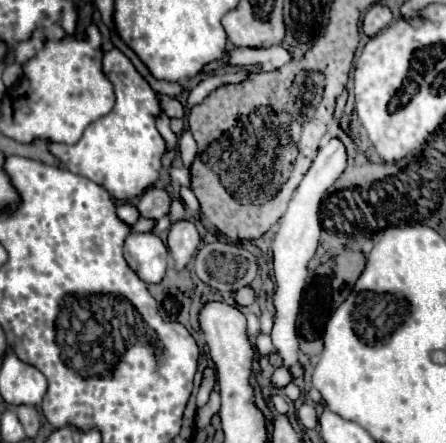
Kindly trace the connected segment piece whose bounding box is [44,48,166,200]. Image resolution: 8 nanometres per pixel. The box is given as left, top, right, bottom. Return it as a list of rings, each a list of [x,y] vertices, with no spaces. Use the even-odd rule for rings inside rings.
[[[112,48],[104,54],[102,72],[114,86],[116,104],[112,112],[86,126],[82,138],[76,144],[68,146],[58,142],[44,142],[44,146],[70,172],[86,176],[104,186],[116,200],[130,200],[160,178],[162,156],[166,152],[166,144],[156,130],[156,116],[160,114],[160,106],[156,92],[118,48]]]

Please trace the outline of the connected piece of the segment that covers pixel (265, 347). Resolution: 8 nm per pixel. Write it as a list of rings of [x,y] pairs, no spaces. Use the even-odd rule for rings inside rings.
[[[260,334],[260,336],[256,338],[254,348],[256,348],[256,352],[258,352],[260,356],[268,356],[270,352],[274,352],[274,348],[272,348],[272,340],[270,340],[268,334]]]

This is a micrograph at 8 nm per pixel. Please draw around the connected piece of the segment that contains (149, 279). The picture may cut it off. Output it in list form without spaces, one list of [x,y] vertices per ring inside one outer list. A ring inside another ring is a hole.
[[[130,234],[124,242],[124,258],[142,282],[158,284],[166,272],[168,248],[156,234]]]

